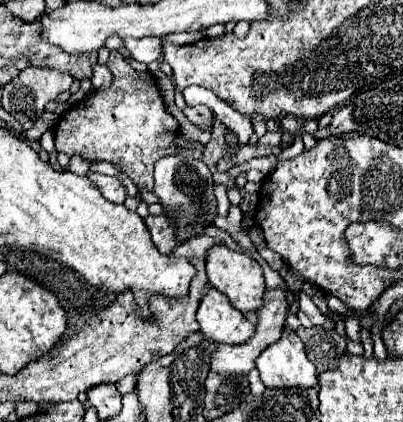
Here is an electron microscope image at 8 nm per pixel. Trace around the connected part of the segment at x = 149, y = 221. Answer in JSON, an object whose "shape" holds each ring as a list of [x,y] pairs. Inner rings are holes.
{"shape":[[[164,214],[162,216],[148,216],[144,222],[146,222],[152,242],[160,254],[170,254],[180,244],[176,228],[168,222],[168,218]]]}

